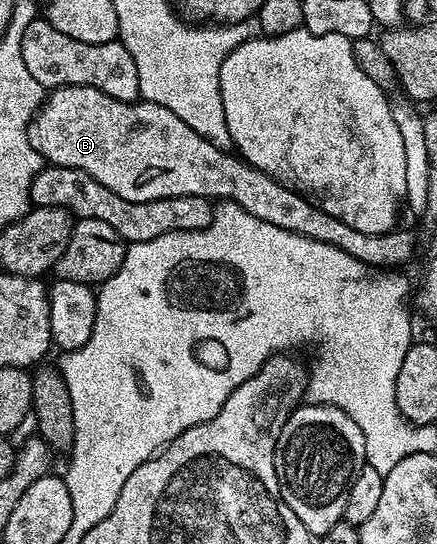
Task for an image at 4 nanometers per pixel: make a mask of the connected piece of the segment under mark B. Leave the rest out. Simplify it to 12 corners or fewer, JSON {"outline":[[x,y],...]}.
{"outline":[[46,93],[28,132],[48,165],[123,200],[234,202],[370,268],[416,236],[355,228],[158,102]]}

